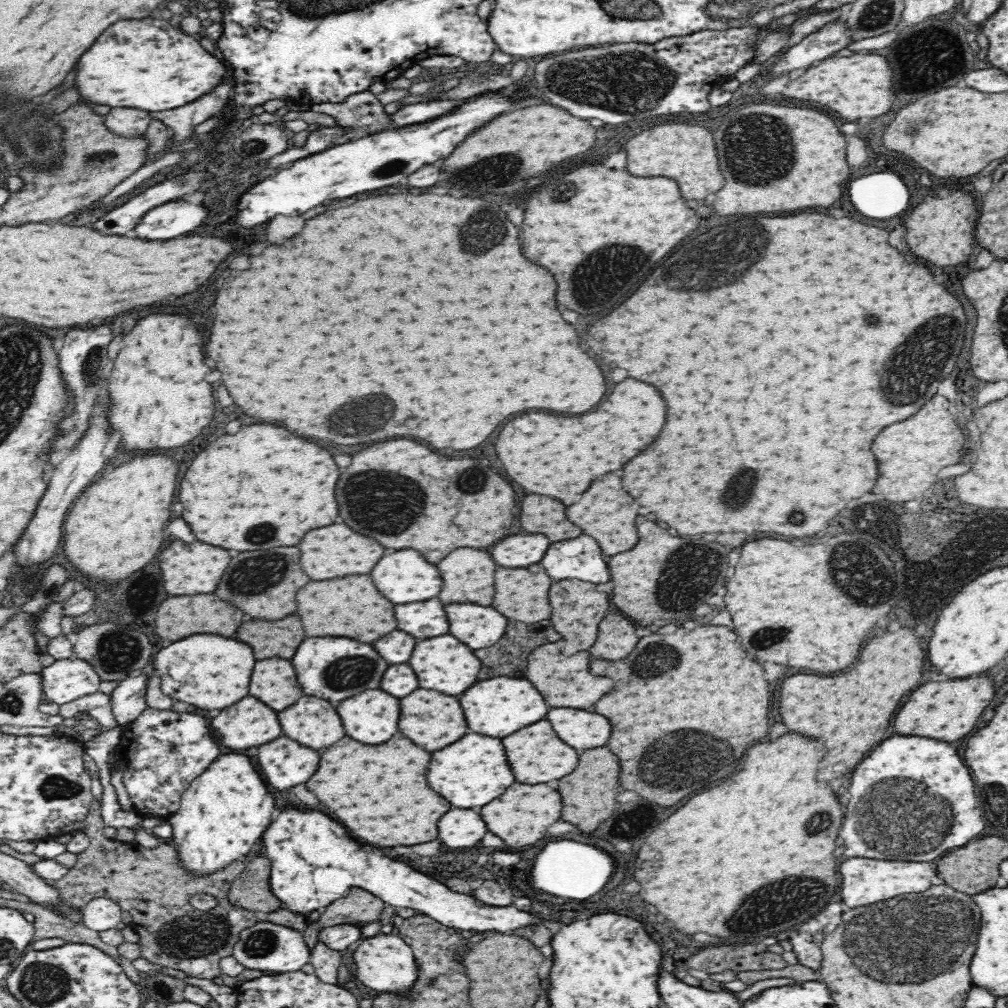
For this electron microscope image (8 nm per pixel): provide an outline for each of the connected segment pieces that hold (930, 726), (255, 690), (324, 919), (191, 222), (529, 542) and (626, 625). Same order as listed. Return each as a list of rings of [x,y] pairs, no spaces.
[[[976,676],[970,680],[946,680],[946,682],[928,682],[914,690],[908,702],[900,708],[894,718],[894,728],[898,734],[908,736],[928,736],[944,742],[954,742],[964,738],[976,726],[982,710],[994,698],[994,682],[988,676]]]
[[[284,658],[256,662],[250,680],[250,694],[278,712],[286,710],[290,704],[304,696],[292,662]]]
[[[352,887],[347,896],[322,909],[318,920],[308,923],[303,932],[304,940],[310,948],[314,948],[322,929],[338,924],[356,924],[364,927],[369,922],[379,921],[385,906],[380,898],[366,889]]]
[[[184,199],[170,200],[146,212],[134,232],[138,238],[146,240],[170,240],[198,228],[206,216],[208,208],[203,202],[193,204]]]
[[[516,534],[494,544],[490,554],[496,564],[506,568],[526,568],[542,560],[550,540],[544,534]]]
[[[608,614],[600,622],[598,640],[590,648],[590,654],[604,660],[622,660],[636,648],[636,642],[638,636],[634,624],[620,614]]]

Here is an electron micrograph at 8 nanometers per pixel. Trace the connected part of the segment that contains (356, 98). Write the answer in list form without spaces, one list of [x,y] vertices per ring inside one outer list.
[[[367,90],[350,95],[338,104],[320,102],[320,104],[312,105],[311,110],[334,116],[338,126],[354,130],[342,140],[338,140],[338,144],[390,129],[388,128],[390,115],[384,112],[384,105],[378,101],[376,95]]]

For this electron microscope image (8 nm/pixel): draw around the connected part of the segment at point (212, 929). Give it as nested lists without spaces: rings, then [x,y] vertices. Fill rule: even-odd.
[[[94,798],[83,829],[83,833],[90,838],[90,846],[84,852],[78,854],[78,861],[73,867],[69,868],[68,874],[64,878],[52,882],[60,890],[60,897],[64,899],[64,903],[82,910],[94,898],[111,899],[121,907],[122,911],[129,912],[132,915],[130,926],[140,936],[139,944],[141,945],[142,957],[154,962],[154,964],[166,966],[166,968],[183,970],[188,976],[194,976],[194,978],[213,979],[220,976],[219,960],[232,955],[232,948],[238,942],[238,934],[257,921],[254,912],[235,906],[229,900],[231,884],[238,877],[242,877],[246,870],[246,862],[237,859],[228,866],[212,872],[212,874],[198,876],[189,872],[183,866],[181,860],[179,860],[178,851],[171,841],[161,841],[155,848],[145,848],[136,841],[122,844],[122,842],[106,838],[104,828],[101,802]],[[198,893],[216,897],[218,906],[206,912],[193,908],[189,900]]]

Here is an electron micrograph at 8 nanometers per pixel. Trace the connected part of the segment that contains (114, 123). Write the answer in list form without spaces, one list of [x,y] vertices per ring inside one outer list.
[[[112,108],[105,118],[105,125],[110,132],[120,136],[140,136],[145,134],[151,116],[138,108]]]

